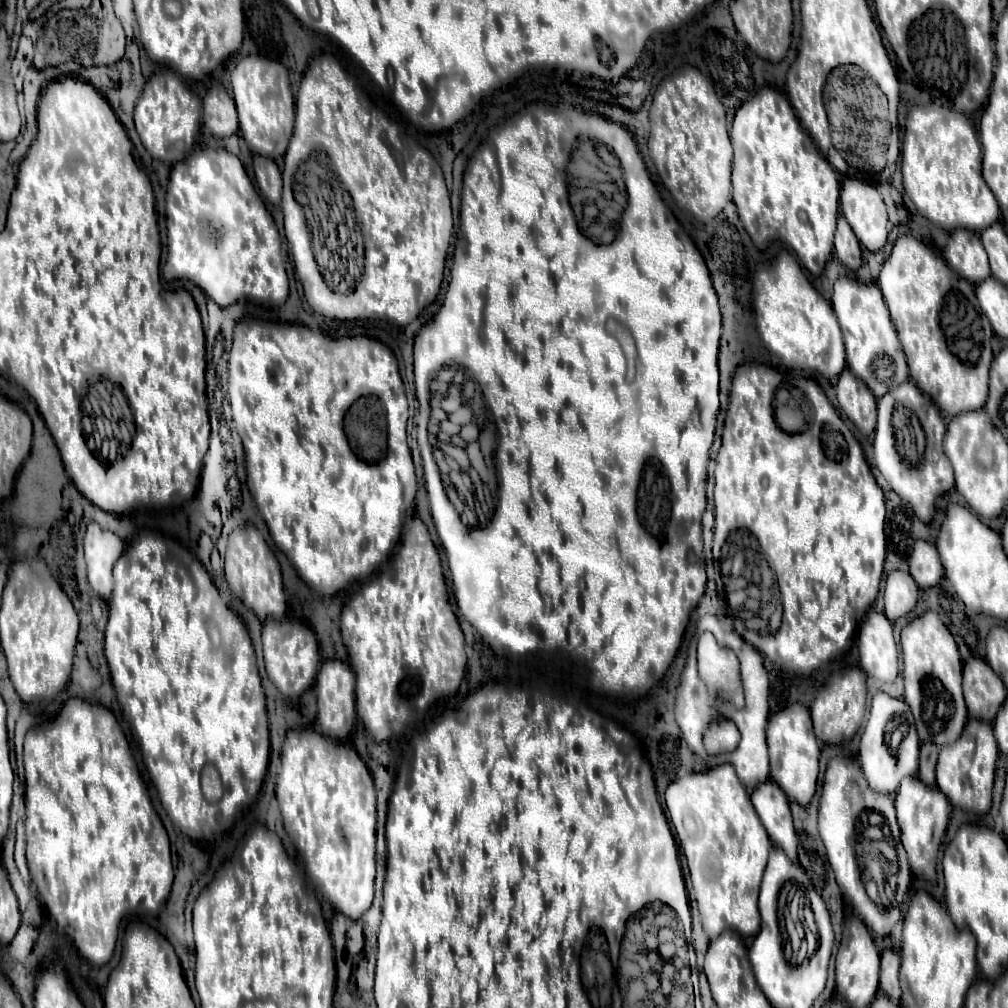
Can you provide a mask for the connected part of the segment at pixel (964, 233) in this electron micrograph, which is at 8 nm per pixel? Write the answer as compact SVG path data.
M953 230L947 246L943 250L947 264L965 280L979 284L989 274L989 260L985 258L985 248L981 246L979 234L969 234L969 230Z

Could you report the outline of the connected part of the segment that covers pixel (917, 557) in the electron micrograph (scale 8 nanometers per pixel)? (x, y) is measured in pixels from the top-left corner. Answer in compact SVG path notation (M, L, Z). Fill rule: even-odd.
M917 540L909 560L909 572L919 588L935 586L943 576L943 566L937 548L927 540Z

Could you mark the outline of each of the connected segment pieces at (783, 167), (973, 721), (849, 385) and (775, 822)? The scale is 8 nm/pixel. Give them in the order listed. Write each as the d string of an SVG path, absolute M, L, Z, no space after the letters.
M761 86L761 90L747 100L735 114L731 126L731 142L735 150L733 158L733 200L737 204L739 218L749 232L751 240L765 248L769 240L781 238L797 256L799 262L811 272L821 274L825 262L833 252L833 234L839 216L839 174L829 160L817 150L813 138L797 122L789 98L773 86Z
M969 718L957 742L939 748L937 788L951 800L953 806L961 806L977 814L989 812L997 756L999 754L997 740L993 738L993 726L989 722L977 722L977 718Z
M845 368L837 382L837 400L841 410L847 414L849 420L863 432L871 434L877 422L877 398L865 382L855 378L855 374Z
M765 780L761 782L761 786L753 790L751 802L769 838L773 840L773 844L783 848L785 854L791 860L795 860L797 858L797 836L795 836L789 800L785 792L773 780Z

